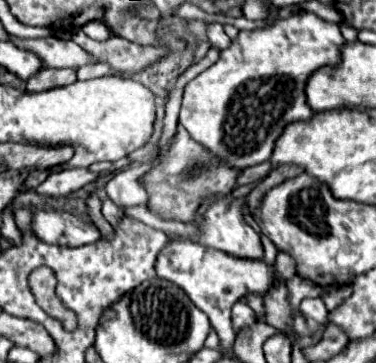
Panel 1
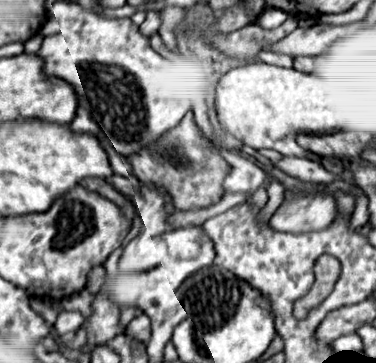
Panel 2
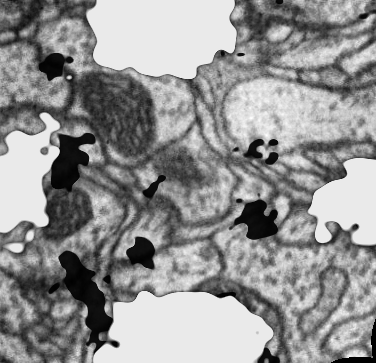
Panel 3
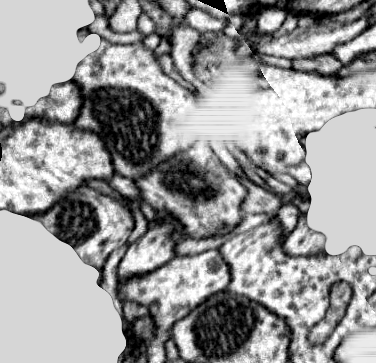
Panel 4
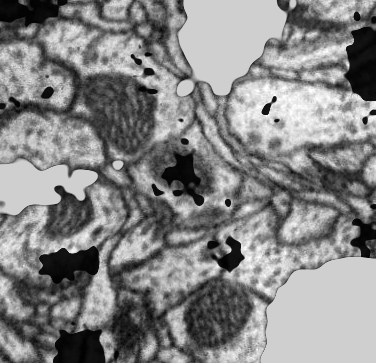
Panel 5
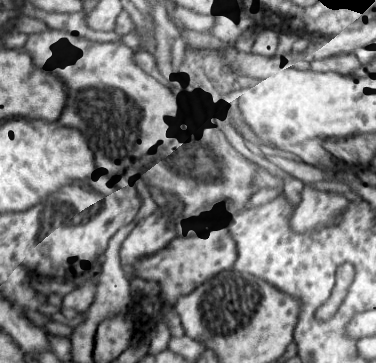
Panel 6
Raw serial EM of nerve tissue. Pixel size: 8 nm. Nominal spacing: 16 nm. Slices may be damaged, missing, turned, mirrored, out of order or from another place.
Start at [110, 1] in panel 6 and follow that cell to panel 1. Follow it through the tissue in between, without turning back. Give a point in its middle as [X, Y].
[253, 11]

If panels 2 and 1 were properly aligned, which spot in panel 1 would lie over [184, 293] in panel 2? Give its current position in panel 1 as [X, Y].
[185, 306]

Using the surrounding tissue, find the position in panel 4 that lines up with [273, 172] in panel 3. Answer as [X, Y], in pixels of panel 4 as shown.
[280, 184]

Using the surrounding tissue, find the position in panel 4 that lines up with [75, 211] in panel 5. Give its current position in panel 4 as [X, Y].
[82, 223]

